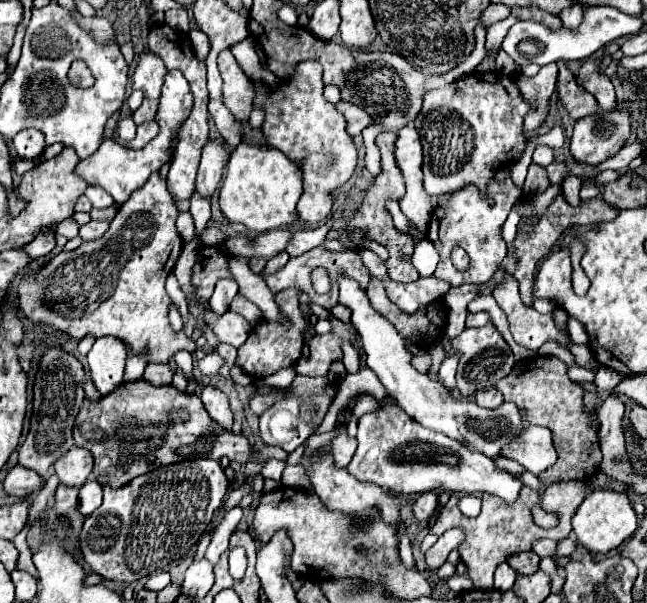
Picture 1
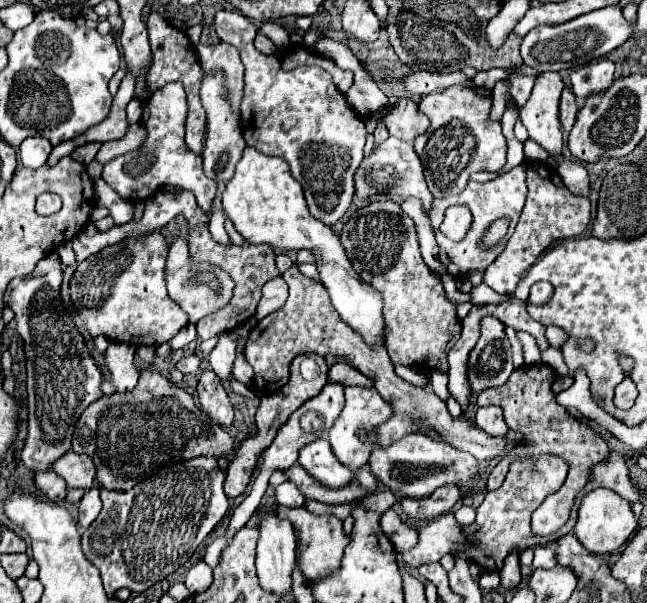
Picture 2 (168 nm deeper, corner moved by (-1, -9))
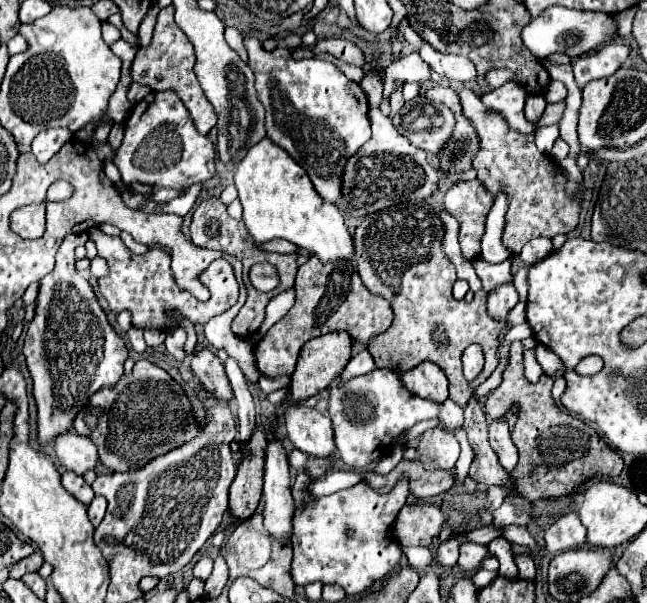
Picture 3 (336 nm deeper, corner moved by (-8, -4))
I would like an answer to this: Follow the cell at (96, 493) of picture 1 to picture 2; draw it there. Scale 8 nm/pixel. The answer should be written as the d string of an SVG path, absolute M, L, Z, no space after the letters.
M91 488L85 492L85 496L79 502L79 526L81 528L89 528L91 522L99 516L101 512L101 498L99 498L99 490Z

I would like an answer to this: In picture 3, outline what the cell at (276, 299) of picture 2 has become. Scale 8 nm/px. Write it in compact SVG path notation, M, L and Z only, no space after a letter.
M294 287L278 293L278 295L268 303L268 307L266 307L266 317L264 317L264 321L262 321L262 325L260 325L258 331L264 331L264 333L266 333L272 323L276 323L278 319L282 319L294 305L295 297Z

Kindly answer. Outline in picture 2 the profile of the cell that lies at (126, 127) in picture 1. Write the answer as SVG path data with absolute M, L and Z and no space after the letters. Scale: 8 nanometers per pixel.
M127 68L127 76L121 80L119 92L113 96L113 104L111 104L107 118L103 122L99 122L97 126L91 126L81 136L55 146L49 156L49 164L55 164L59 158L71 154L75 148L85 146L89 142L105 142L105 140L117 140L119 136L125 136L127 126L129 126L129 122L125 118L125 106L133 98L133 94L135 94L133 90L135 90L135 74L131 74L131 70Z

